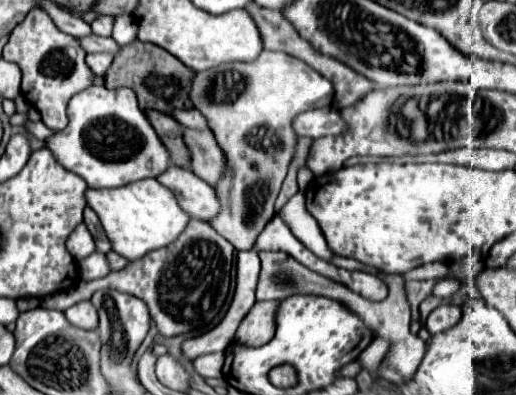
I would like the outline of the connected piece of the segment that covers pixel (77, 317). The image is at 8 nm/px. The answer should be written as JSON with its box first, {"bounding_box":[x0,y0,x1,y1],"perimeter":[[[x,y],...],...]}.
{"bounding_box":[65,301,97,329],"perimeter":[[[79,301],[73,307],[65,309],[65,317],[69,323],[81,329],[95,329],[97,327],[97,309],[91,301]]]}

